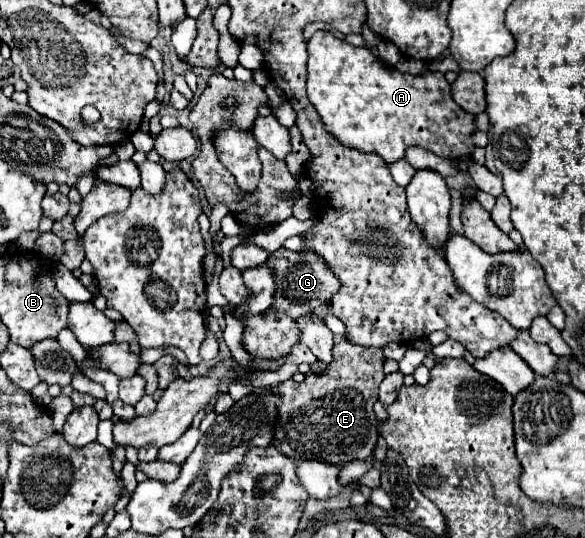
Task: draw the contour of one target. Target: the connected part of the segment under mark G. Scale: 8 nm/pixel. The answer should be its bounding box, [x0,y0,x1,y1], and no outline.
[266,248,340,318]

